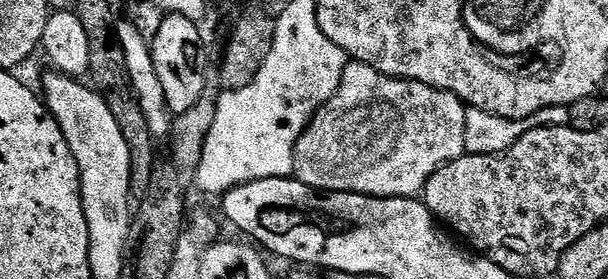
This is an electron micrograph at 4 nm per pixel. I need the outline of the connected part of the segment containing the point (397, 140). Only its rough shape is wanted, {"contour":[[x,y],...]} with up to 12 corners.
{"contour":[[352,61],[293,152],[315,190],[414,198],[456,94]]}

